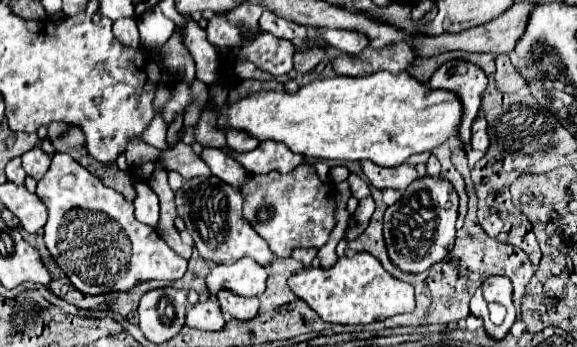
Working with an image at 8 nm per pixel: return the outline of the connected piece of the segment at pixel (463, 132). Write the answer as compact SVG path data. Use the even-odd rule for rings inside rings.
M448 61L444 63L428 83L432 89L448 89L462 101L462 119L458 125L458 135L462 139L462 147L470 145L470 127L478 115L482 93L488 85L488 77L484 71L466 61Z

